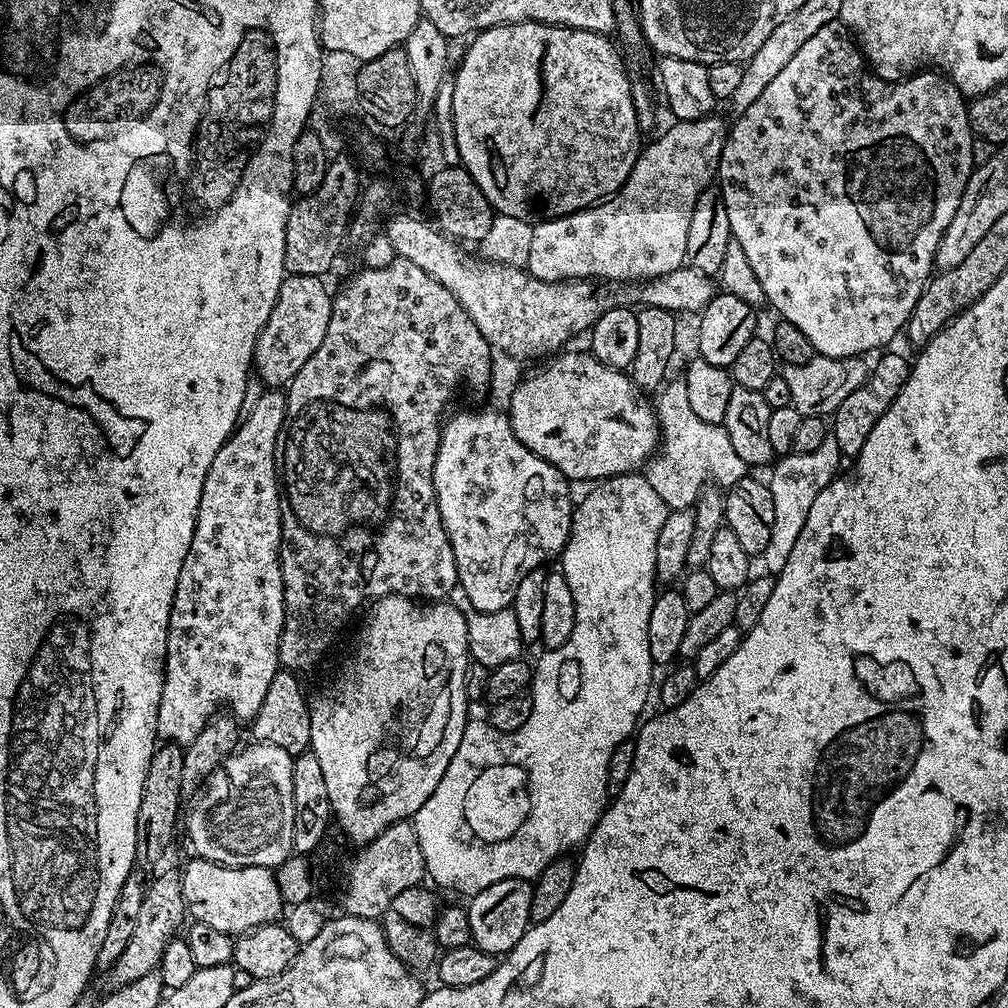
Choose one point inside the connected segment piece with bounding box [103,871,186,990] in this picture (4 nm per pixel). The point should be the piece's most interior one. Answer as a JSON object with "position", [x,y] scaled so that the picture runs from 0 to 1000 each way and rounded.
{"position":[161,906]}

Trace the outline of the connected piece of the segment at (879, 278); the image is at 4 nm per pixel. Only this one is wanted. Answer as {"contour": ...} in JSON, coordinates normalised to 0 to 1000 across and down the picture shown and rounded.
{"contour":[[[832,20],[812,30],[796,45],[796,50],[768,76],[768,81],[752,93],[748,105],[733,112],[734,119],[725,124],[722,140],[714,154],[712,186],[720,200],[720,216],[724,216],[726,237],[736,244],[752,280],[756,280],[759,299],[770,305],[770,313],[787,320],[804,331],[810,351],[833,356],[856,354],[859,349],[876,346],[889,332],[894,332],[903,312],[927,270],[931,240],[954,200],[958,181],[964,175],[966,132],[960,120],[958,97],[944,84],[939,74],[929,69],[914,69],[895,79],[876,79],[864,70],[840,26]]]}

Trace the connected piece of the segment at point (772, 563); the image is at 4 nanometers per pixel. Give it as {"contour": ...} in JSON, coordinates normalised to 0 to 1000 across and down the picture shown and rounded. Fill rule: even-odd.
{"contour":[[[822,431],[811,444],[804,446],[804,450],[785,447],[765,461],[766,473],[761,473],[760,479],[764,486],[764,494],[768,494],[768,526],[764,526],[764,539],[761,540],[756,553],[756,559],[763,563],[759,563],[763,568],[774,567],[776,562],[780,562],[780,557],[788,547],[788,538],[792,538],[792,530],[796,530],[796,522],[800,522],[800,514],[804,510],[804,502],[808,502],[808,494],[812,494],[812,490],[815,490],[815,486],[819,486],[819,482],[823,482],[823,478],[829,475],[834,467],[833,459],[835,453],[831,446],[831,438],[827,438],[827,435]]]}

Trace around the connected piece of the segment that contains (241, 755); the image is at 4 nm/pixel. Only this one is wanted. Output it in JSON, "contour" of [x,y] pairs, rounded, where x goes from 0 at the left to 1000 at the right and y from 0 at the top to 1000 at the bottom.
{"contour":[[[250,736],[247,742],[239,741],[230,747],[220,759],[220,764],[215,764],[206,771],[201,779],[200,785],[193,791],[190,803],[186,803],[185,817],[187,813],[187,833],[190,836],[190,841],[195,850],[200,853],[207,853],[213,857],[223,857],[229,861],[239,861],[240,859],[260,859],[261,861],[273,862],[281,857],[283,853],[291,848],[290,832],[292,831],[292,772],[290,771],[291,747],[280,744],[280,740],[268,740],[257,736]]]}

